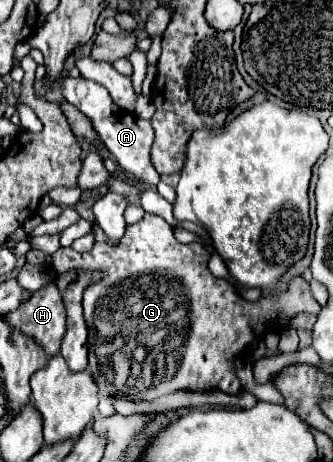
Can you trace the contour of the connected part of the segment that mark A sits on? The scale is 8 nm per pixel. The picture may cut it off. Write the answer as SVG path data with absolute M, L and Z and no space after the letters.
M64 78L62 80L62 92L64 98L76 106L82 114L86 114L96 130L96 134L100 136L102 144L106 146L106 150L114 156L114 160L130 174L134 174L138 180L146 182L146 184L158 184L160 182L160 174L156 172L154 164L152 164L152 144L154 144L154 132L150 126L150 120L140 120L138 116L126 114L122 108L118 108L108 90L96 82L84 80L84 78Z

